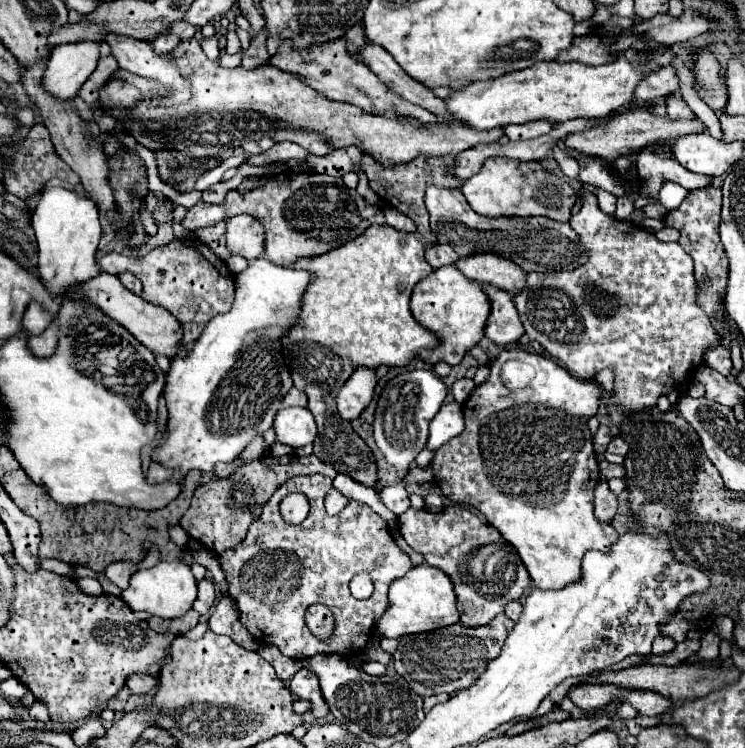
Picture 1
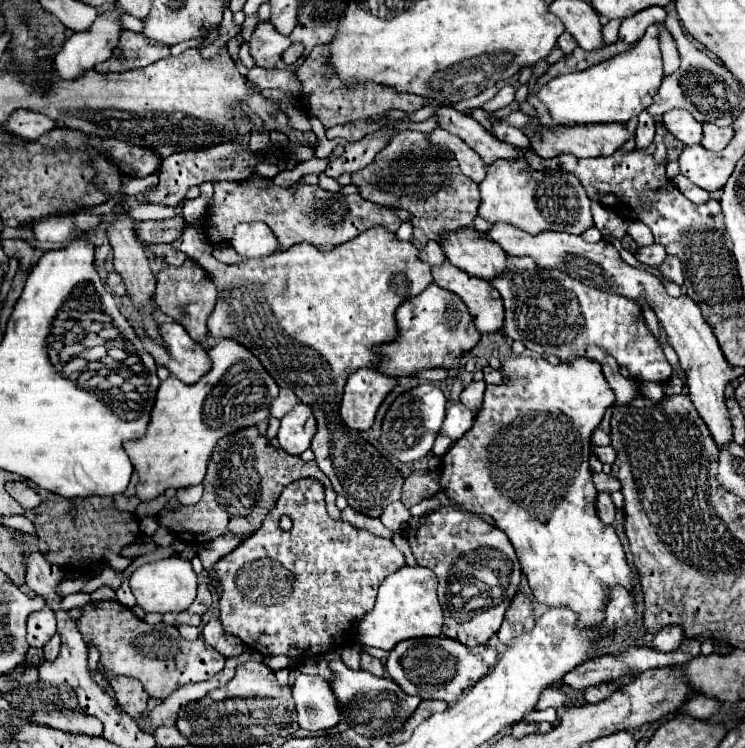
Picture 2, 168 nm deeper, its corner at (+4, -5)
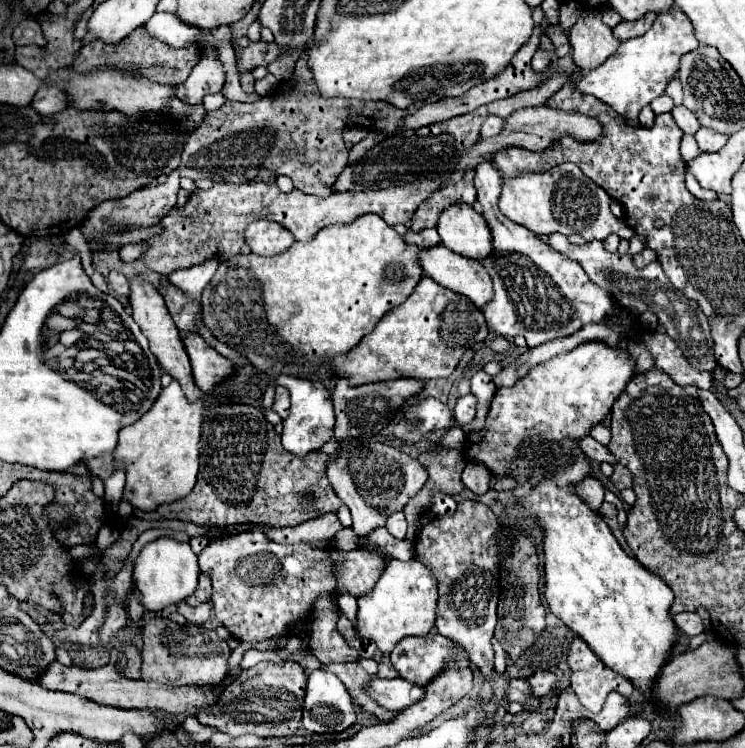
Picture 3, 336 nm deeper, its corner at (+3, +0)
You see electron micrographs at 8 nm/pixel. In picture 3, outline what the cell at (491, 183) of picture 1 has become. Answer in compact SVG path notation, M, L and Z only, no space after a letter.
M561 163L547 173L523 173L519 177L505 177L499 209L513 223L527 227L535 235L581 235L585 241L605 241L611 233L621 239L631 239L633 229L617 219L611 209L611 197L595 185L575 163Z

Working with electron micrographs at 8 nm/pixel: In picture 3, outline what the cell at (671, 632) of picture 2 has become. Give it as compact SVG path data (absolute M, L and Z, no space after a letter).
M679 613L673 619L675 619L677 629L681 633L685 633L687 637L695 637L695 635L703 633L703 629L705 629L705 621L697 613Z

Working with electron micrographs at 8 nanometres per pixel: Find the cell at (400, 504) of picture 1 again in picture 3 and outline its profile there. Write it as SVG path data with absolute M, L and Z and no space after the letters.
M401 511L393 513L393 515L387 519L387 531L389 531L395 539L405 539L407 521L405 521L405 515L403 515Z

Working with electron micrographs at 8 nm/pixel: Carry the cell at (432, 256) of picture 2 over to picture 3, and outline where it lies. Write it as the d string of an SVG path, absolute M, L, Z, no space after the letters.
M409 229L403 239L407 239L407 243L411 243L411 245L417 245L419 249L431 249L441 243L435 229L423 229L421 233L415 233Z

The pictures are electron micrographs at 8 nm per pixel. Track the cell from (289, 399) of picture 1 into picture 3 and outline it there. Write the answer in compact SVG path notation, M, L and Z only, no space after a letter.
M275 387L275 401L273 401L273 409L281 415L281 419L287 419L289 415L289 393L285 387Z

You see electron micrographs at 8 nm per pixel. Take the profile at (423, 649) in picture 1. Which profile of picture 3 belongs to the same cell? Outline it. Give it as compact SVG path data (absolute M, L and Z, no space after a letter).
M427 633L423 637L407 637L399 641L391 653L393 667L403 679L421 687L435 677L449 657L455 657L455 645L441 633Z

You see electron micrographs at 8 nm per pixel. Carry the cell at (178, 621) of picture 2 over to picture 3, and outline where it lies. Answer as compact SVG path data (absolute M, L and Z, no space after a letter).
M185 601L177 605L177 611L193 625L201 625L209 619L211 615L211 603L203 603L203 605L197 605L197 607L189 607Z

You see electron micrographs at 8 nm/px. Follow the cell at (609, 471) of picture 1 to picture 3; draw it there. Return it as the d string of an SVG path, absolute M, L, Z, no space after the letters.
M617 463L613 469L615 469L615 471L613 471L613 475L611 475L611 481L613 481L615 489L617 489L617 491L629 489L629 487L633 485L633 477L631 477L631 471L629 471L627 467L619 465L619 463Z

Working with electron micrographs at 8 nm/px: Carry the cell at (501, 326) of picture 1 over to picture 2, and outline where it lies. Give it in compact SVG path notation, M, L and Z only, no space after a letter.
M450 262L432 268L432 276L438 286L458 294L464 300L480 334L502 332L504 304L498 290L494 290L488 280L470 276Z

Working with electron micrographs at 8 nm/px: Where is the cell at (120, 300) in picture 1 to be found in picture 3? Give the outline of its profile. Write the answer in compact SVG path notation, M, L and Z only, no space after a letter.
M189 335L183 339L183 343L185 343L185 349L191 359L193 377L195 377L197 387L203 393L213 393L215 385L219 385L219 381L225 381L227 373L231 373L231 369L235 369L235 363L229 361L227 357L223 357L221 353L217 353L199 335L193 335L193 337Z

